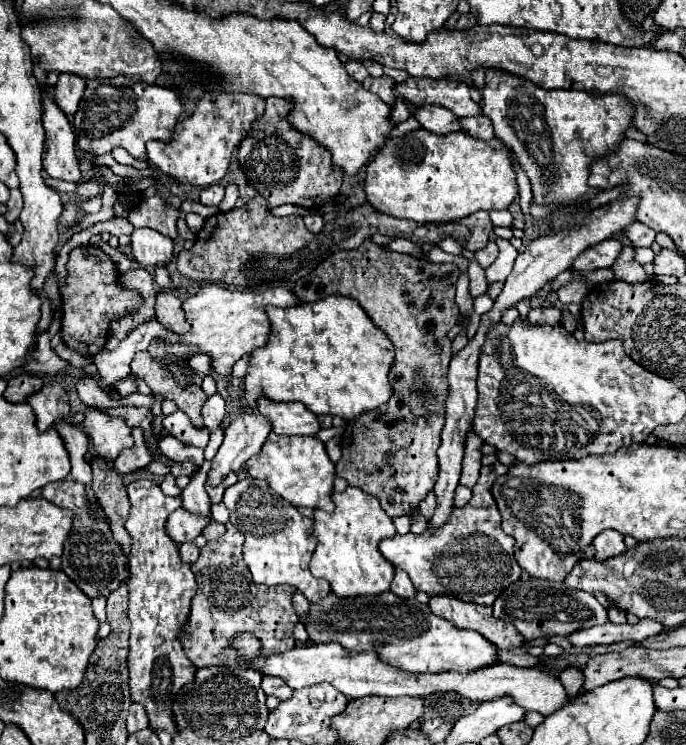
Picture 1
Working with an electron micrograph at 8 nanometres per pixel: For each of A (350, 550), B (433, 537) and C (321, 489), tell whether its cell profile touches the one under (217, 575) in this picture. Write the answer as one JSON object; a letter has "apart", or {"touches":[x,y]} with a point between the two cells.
{"A":"apart","B":"apart","C":"apart"}

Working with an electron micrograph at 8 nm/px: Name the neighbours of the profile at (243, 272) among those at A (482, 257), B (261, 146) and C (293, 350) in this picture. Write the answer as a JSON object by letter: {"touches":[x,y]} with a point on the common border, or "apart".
{"A":{"touches":[482,247]},"B":{"touches":[265,200]},"C":"apart"}

